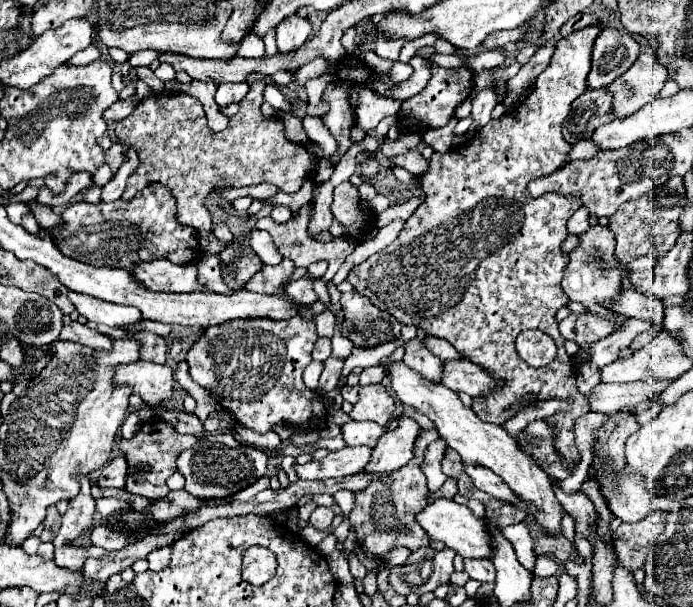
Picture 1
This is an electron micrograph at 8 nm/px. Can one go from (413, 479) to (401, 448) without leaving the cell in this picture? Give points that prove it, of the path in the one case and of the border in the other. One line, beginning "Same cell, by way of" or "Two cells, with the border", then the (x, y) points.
Two cells, with the border (377, 476), (384, 476), (388, 473), (396, 472), (413, 459), (414, 443), (416, 442), (417, 436), (419, 435), (419, 432), (422, 429)

